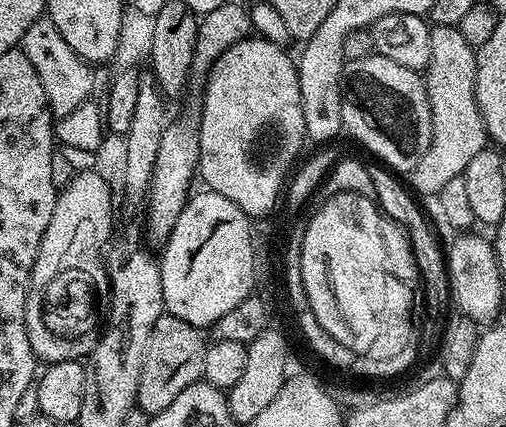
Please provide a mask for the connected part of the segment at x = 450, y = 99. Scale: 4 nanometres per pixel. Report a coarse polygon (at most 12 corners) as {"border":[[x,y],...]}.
{"border":[[432,25],[432,138],[410,174],[435,198],[489,144],[476,49]]}

